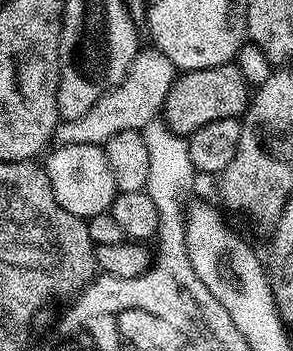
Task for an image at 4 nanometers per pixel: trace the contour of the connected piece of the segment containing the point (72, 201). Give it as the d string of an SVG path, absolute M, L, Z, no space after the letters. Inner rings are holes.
M65 145L56 146L55 152L45 160L49 185L53 185L53 197L57 197L57 203L61 209L69 209L79 219L88 221L98 214L110 212L113 201L116 197L113 172L109 170L109 161L105 161L105 153L100 145Z

